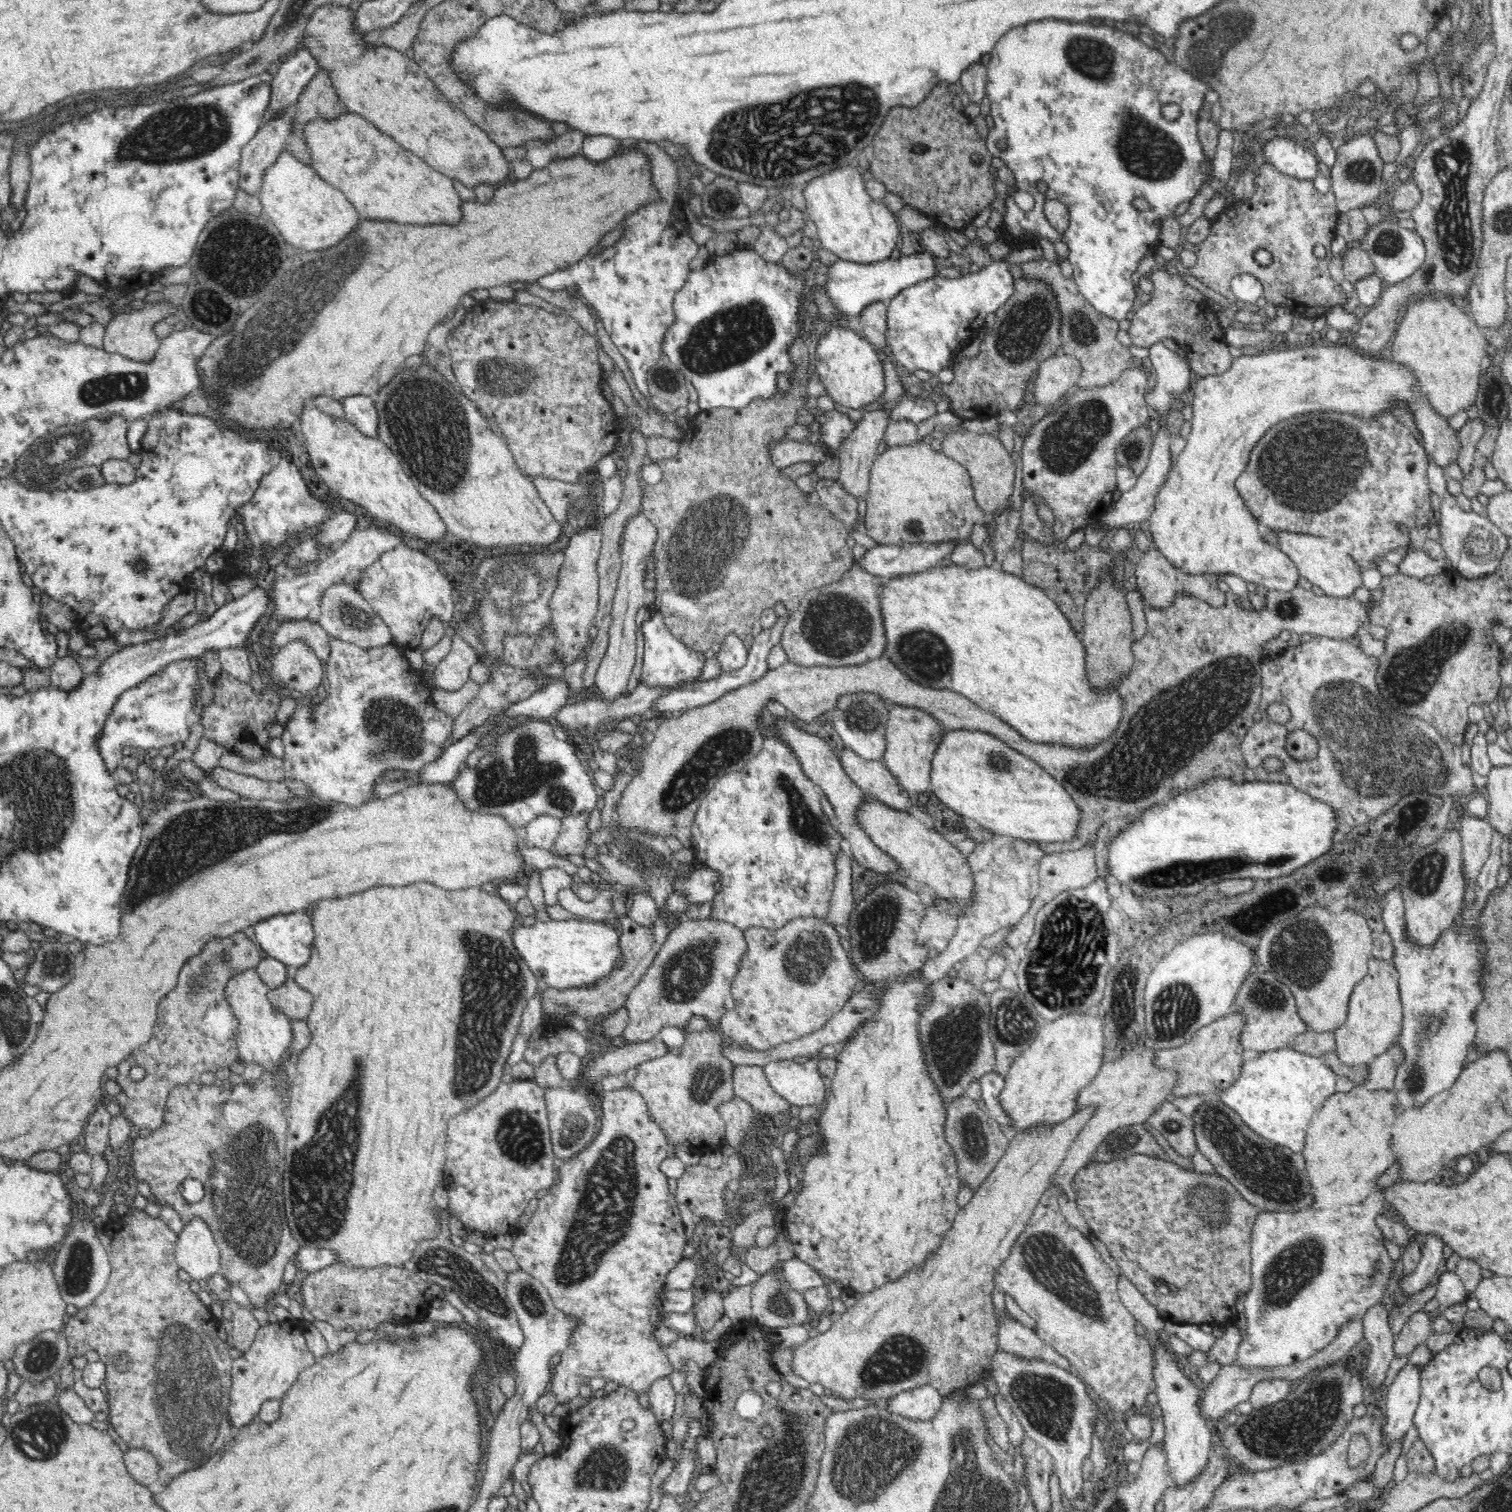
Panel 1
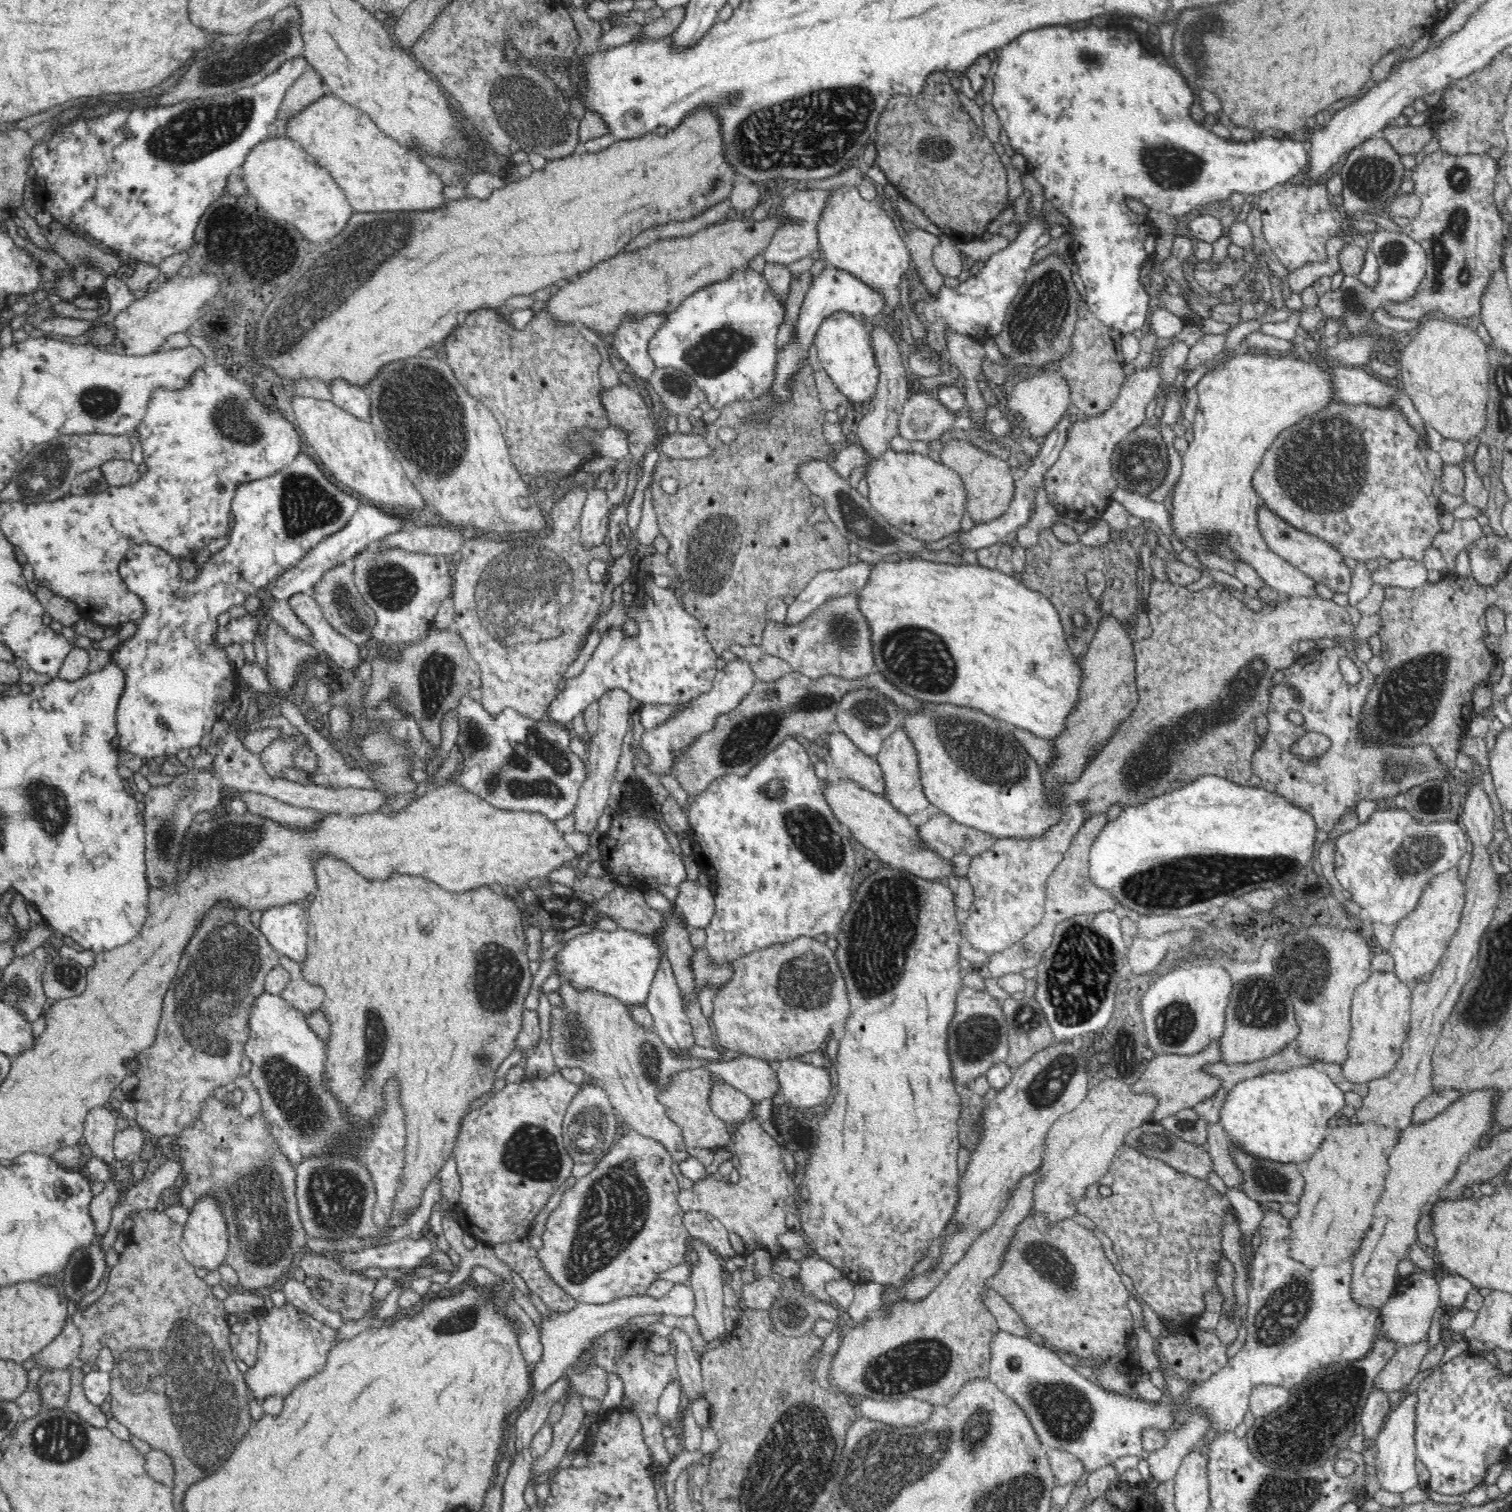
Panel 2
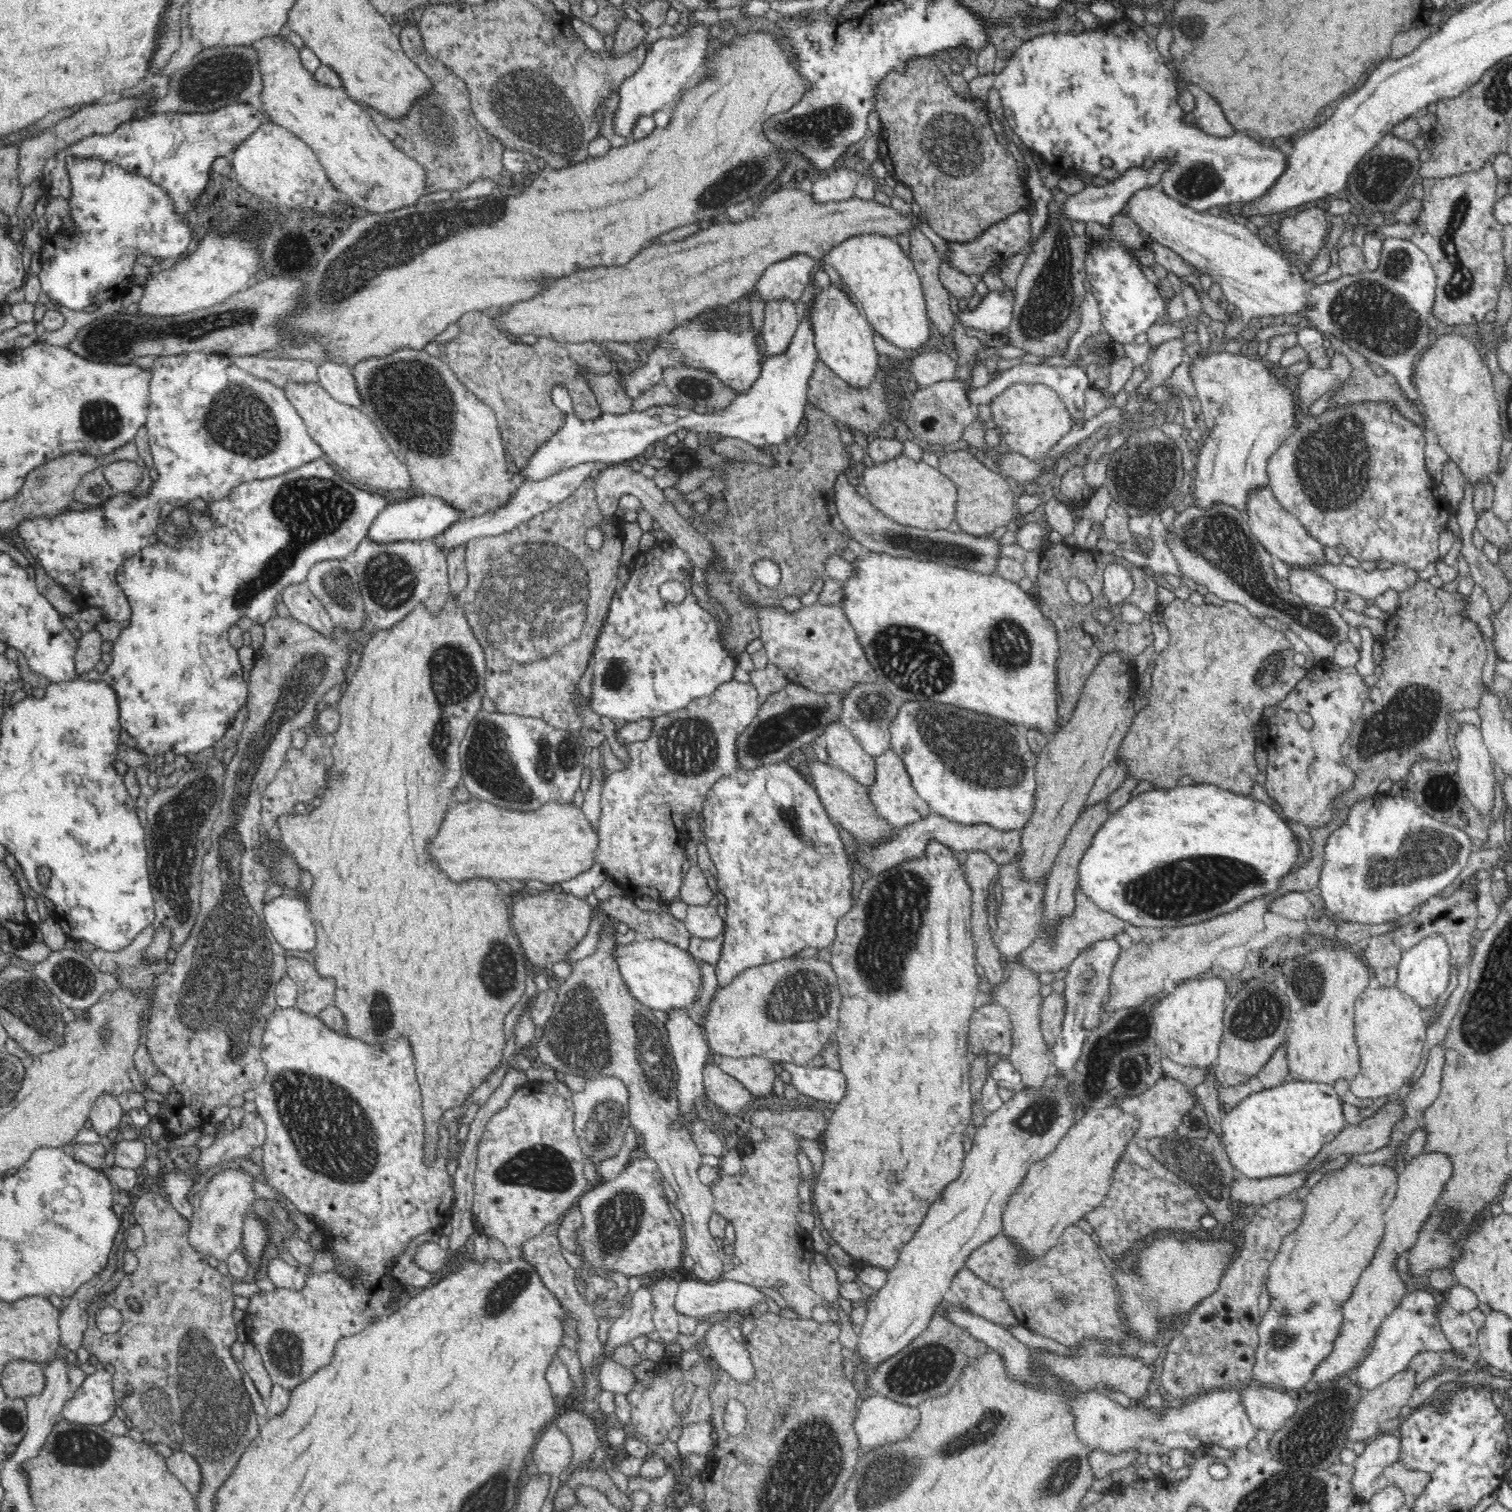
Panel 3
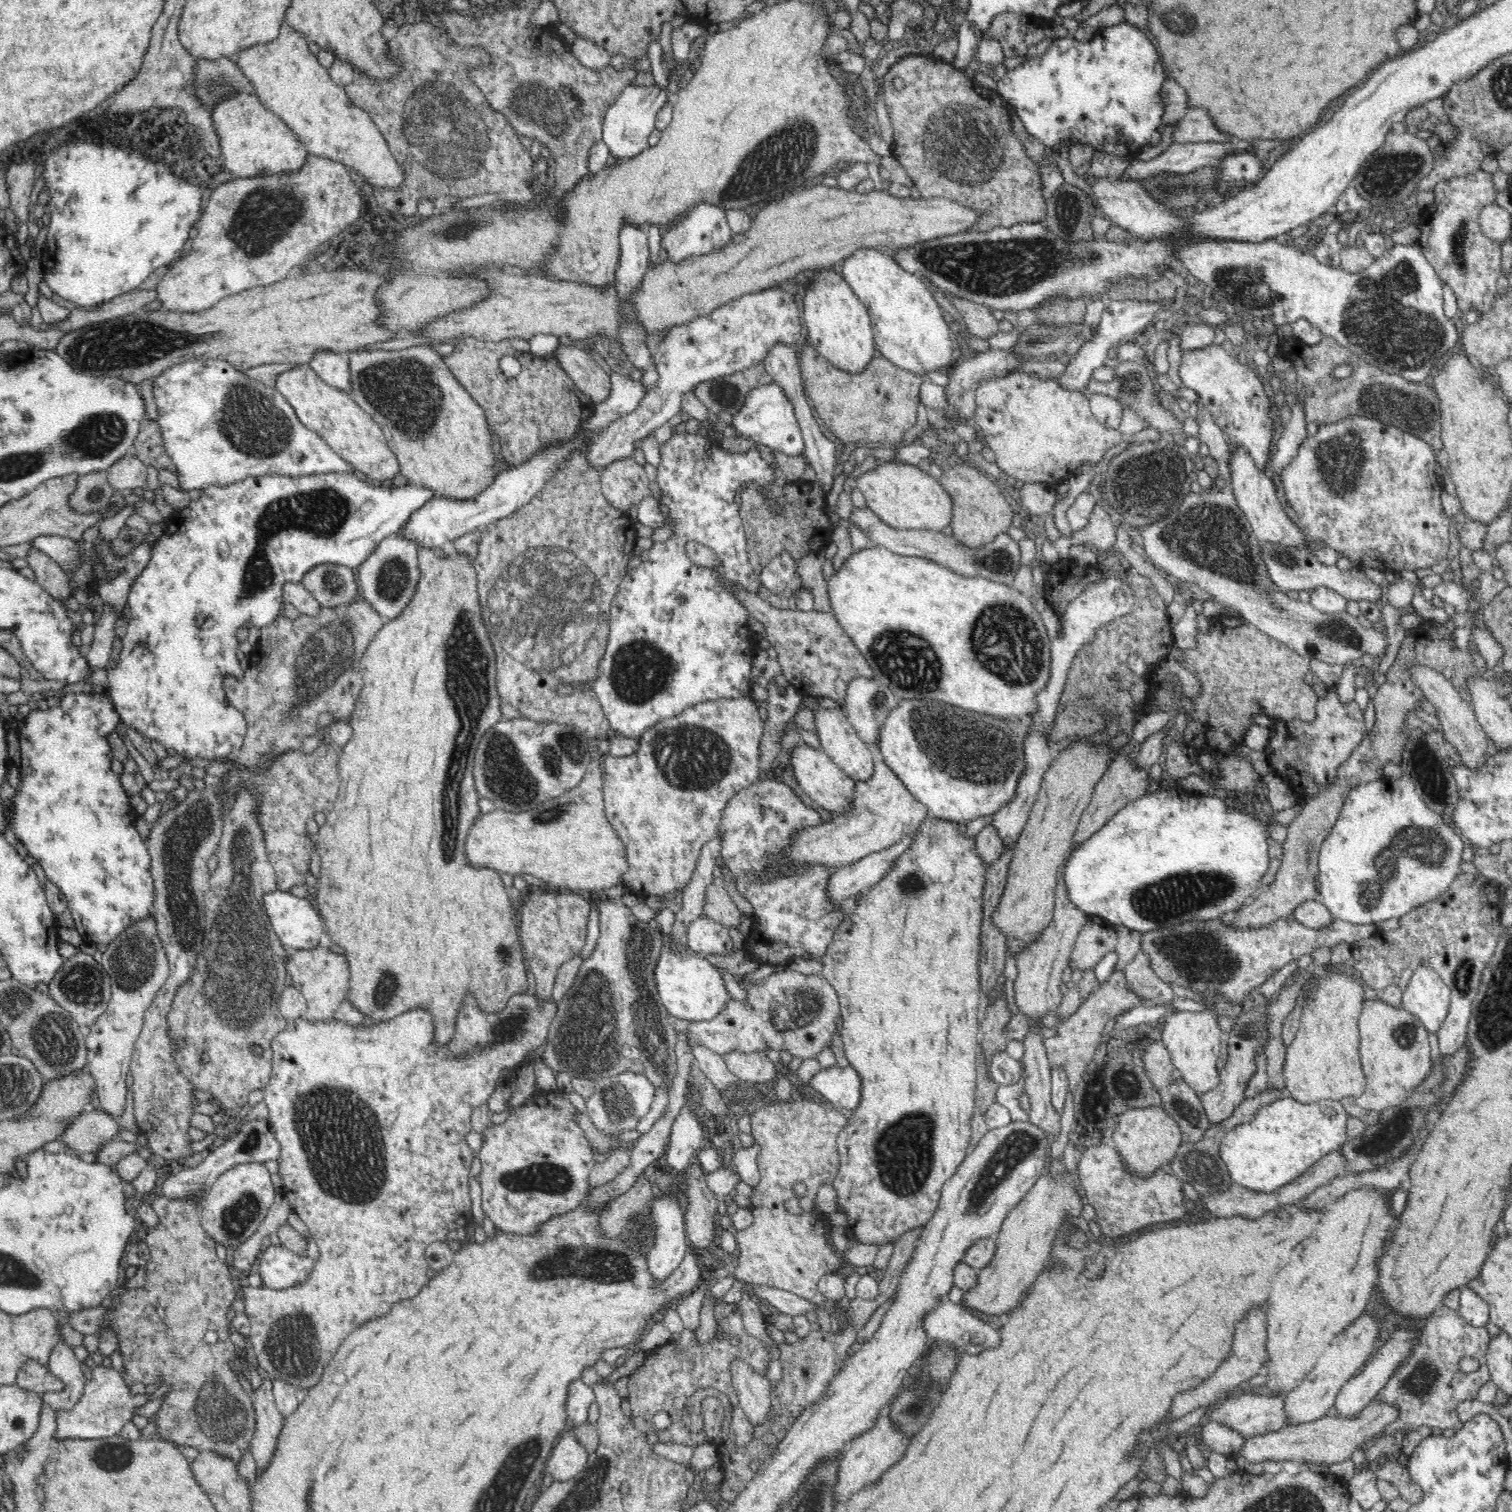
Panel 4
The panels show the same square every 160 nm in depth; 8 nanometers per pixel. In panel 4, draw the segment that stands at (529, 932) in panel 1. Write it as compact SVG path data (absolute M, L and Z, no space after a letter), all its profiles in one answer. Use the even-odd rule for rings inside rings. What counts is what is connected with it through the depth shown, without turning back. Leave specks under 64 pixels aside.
M683 950L677 953L663 951L654 968L654 979L660 1004L666 1012L689 1022L712 1020L716 1018L726 1004L732 1001L730 992L726 990L722 974L705 957Z

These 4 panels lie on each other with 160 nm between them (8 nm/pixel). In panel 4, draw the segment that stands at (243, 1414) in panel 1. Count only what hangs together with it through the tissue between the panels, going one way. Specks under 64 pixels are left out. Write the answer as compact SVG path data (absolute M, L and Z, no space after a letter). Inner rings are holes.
M532 989L524 994L514 994L506 1006L496 1012L484 1012L484 1009L478 1007L476 1000L474 996L464 998L462 1010L458 1012L454 1038L448 1042L448 1046L442 1048L432 1043L434 1042L434 1018L428 1010L422 1008L400 1014L394 1018L394 1022L388 1020L374 1026L368 1026L368 1023L357 1026L336 1020L314 1021L309 1017L296 1018L294 1021L286 1022L286 1030L282 1030L282 1034L274 1034L273 1066L271 1078L264 1087L264 1103L268 1106L271 1128L275 1130L276 1139L280 1142L280 1158L276 1161L279 1164L279 1175L283 1180L283 1194L288 1198L290 1210L298 1214L308 1227L309 1234L315 1239L320 1248L320 1260L315 1263L309 1277L292 1288L274 1290L263 1284L261 1287L249 1285L243 1289L245 1302L243 1312L247 1314L252 1327L249 1335L250 1345L254 1348L262 1373L267 1374L272 1380L286 1381L301 1393L316 1386L322 1379L325 1367L338 1353L342 1342L354 1330L360 1328L367 1320L385 1315L395 1302L414 1298L429 1281L430 1268L426 1259L426 1247L438 1241L447 1242L457 1228L462 1230L468 1220L472 1220L468 1192L470 1168L475 1154L466 1141L467 1133L470 1132L472 1110L490 1100L504 1068L510 1070L507 1074L509 1080L511 1071L516 1070L522 1064L522 1060L528 1060L530 1054L536 1054L536 1060L539 1060L540 1052L546 1046L550 1022L556 1018L559 1004L552 998L546 1001L539 1000Z

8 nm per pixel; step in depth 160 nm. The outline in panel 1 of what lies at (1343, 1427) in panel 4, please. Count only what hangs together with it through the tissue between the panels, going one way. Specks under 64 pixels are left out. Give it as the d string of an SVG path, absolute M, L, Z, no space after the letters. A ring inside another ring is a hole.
M1418 1310L1414 1312L1408 1322L1404 1324L1400 1334L1395 1335L1393 1339L1393 1352L1395 1355L1411 1357L1417 1346L1426 1343L1432 1330L1432 1315Z

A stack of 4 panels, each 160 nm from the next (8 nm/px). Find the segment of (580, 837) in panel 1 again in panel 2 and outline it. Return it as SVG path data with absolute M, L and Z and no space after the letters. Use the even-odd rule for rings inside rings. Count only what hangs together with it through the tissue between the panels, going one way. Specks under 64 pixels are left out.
M610 688L598 700L599 725L596 734L587 741L586 769L587 777L580 788L579 797L573 810L575 831L588 834L594 831L598 818L608 806L611 786L615 782L614 772L618 766L618 758L622 752L622 742L630 726L630 695L621 688Z

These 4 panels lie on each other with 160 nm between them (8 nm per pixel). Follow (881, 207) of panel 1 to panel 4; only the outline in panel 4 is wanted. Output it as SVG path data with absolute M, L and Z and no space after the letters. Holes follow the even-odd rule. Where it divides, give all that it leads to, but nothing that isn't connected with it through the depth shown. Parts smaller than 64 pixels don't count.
M858 248L839 265L838 270L868 309L878 355L886 357L898 370L923 379L928 372L946 371L955 366L951 325L946 323L944 311L920 277L906 272L888 251L876 248Z

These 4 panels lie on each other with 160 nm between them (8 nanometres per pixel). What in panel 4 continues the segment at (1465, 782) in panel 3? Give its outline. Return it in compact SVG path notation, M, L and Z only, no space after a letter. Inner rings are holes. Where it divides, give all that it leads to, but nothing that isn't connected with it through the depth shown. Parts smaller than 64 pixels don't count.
M1412 665L1409 668L1409 674L1411 674L1414 684L1417 684L1426 700L1434 706L1435 715L1442 724L1444 736L1448 738L1452 748L1456 746L1456 751L1459 754L1458 760L1472 771L1479 769L1488 756L1488 753L1486 753L1487 734L1476 718L1472 703L1462 699L1460 693L1456 691L1454 685L1444 675L1428 666Z

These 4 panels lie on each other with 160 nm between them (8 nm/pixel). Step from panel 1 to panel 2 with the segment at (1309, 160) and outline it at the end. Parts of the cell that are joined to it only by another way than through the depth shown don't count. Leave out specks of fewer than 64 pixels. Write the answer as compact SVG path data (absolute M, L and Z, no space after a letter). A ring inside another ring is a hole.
M1053 25L1030 30L1020 37L1014 38L1006 46L997 49L996 53L997 56L991 62L988 74L994 84L991 103L998 116L999 124L1004 128L1004 132L1011 142L1009 152L1016 160L1017 157L1022 160L1020 162L1022 169L1030 173L1040 183L1042 193L1044 193L1044 201L1050 200L1058 211L1068 218L1071 228L1066 232L1072 235L1069 258L1071 263L1079 268L1077 272L1084 282L1088 308L1102 324L1117 330L1122 335L1143 330L1146 326L1150 314L1148 304L1151 297L1140 283L1140 268L1142 268L1144 261L1153 257L1158 236L1158 231L1148 220L1148 216L1138 215L1126 205L1125 200L1128 196L1140 200L1149 210L1157 210L1169 216L1177 217L1181 214L1188 214L1192 210L1211 210L1221 204L1222 200L1228 200L1234 192L1251 194L1257 198L1262 192L1266 192L1276 185L1284 185L1308 166L1307 153L1299 140L1299 136L1284 140L1273 137L1266 140L1257 137L1249 142L1239 142L1234 139L1218 137L1218 135L1196 123L1192 119L1189 109L1192 102L1197 100L1196 90L1186 84L1183 75L1173 63L1165 58L1164 54L1158 51L1158 47L1148 46L1148 42L1142 42L1134 34L1126 34L1126 32L1118 32L1118 30L1100 30L1096 27L1089 27L1086 30L1070 30L1065 25ZM1102 96L1108 96L1108 98L1112 96L1112 100L1108 100L1110 104L1102 104L1100 102Z

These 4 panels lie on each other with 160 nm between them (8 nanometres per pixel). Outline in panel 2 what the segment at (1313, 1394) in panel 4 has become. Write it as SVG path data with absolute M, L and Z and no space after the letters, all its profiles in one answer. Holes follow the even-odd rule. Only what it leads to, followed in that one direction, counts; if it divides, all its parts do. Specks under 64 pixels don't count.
M1482 1088L1462 1094L1458 1100L1424 1124L1410 1124L1402 1131L1389 1156L1389 1174L1374 1209L1374 1224L1363 1237L1358 1254L1352 1258L1351 1295L1359 1306L1381 1308L1393 1296L1398 1279L1396 1266L1408 1258L1408 1248L1418 1244L1416 1226L1425 1207L1437 1192L1455 1176L1463 1160L1478 1146L1482 1137L1490 1138L1495 1088Z

